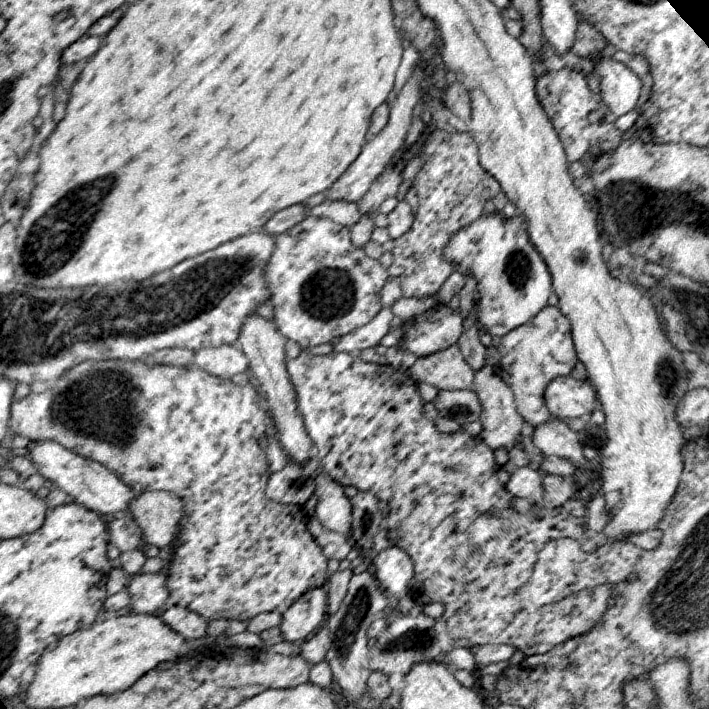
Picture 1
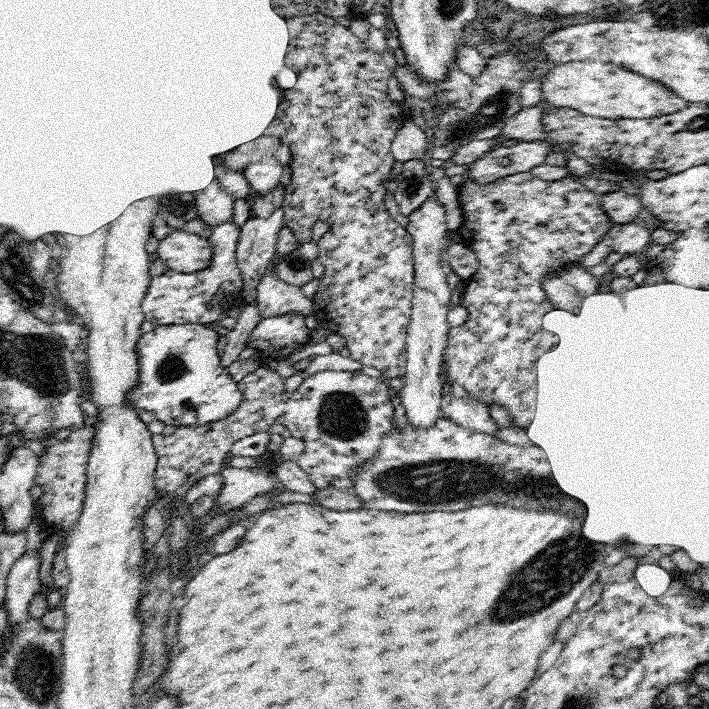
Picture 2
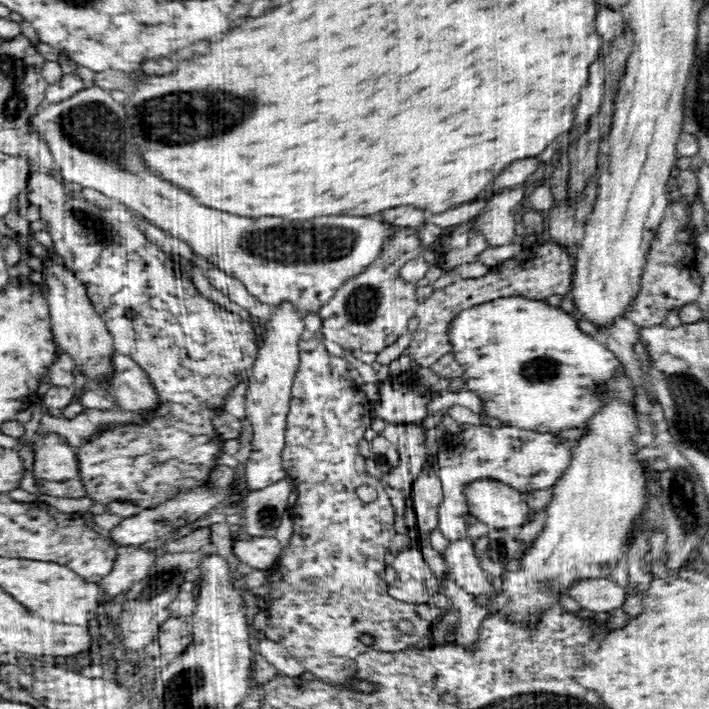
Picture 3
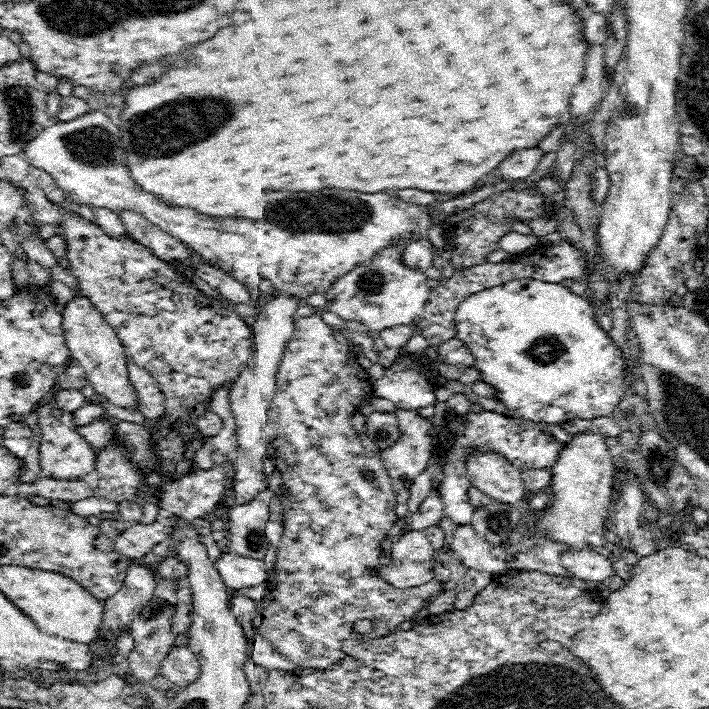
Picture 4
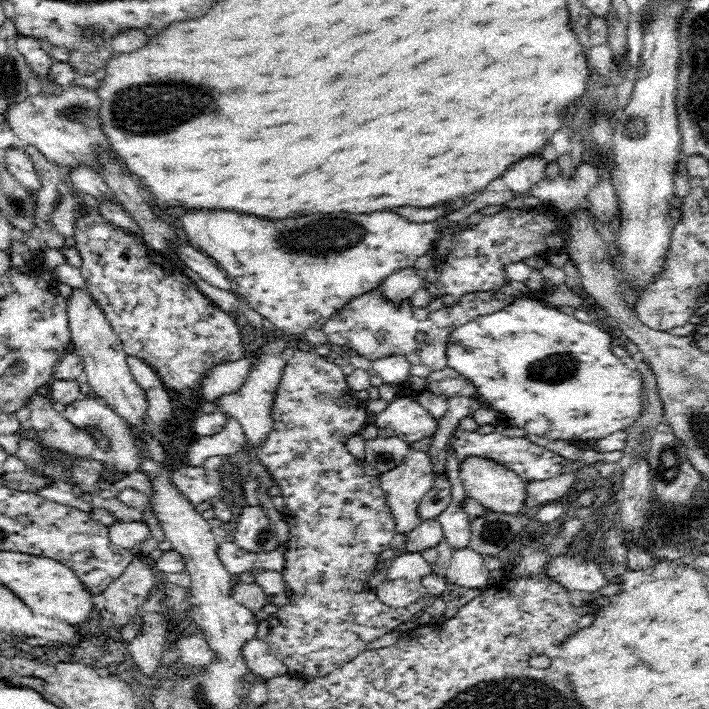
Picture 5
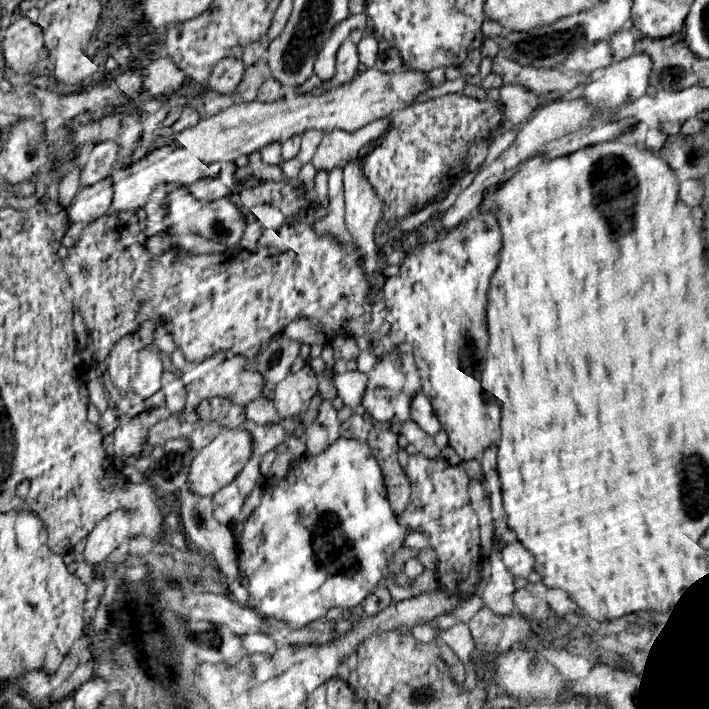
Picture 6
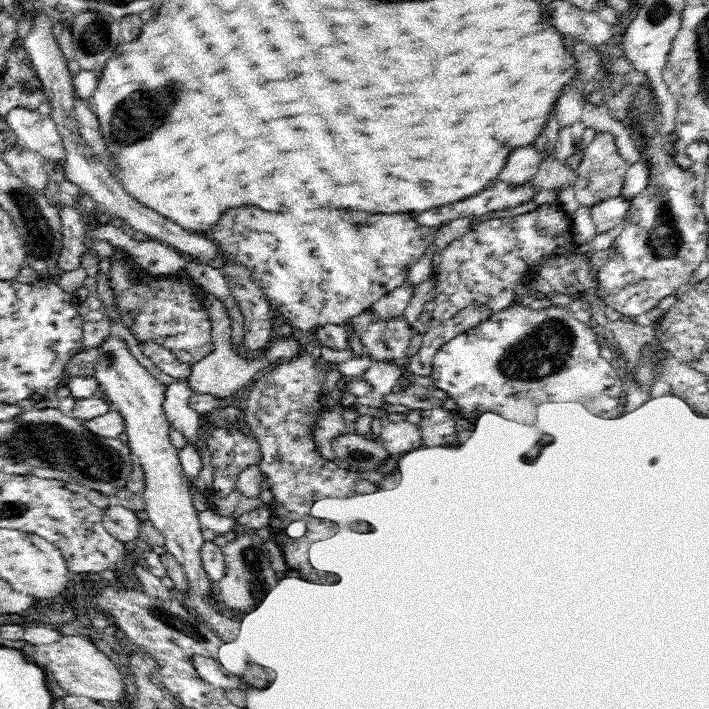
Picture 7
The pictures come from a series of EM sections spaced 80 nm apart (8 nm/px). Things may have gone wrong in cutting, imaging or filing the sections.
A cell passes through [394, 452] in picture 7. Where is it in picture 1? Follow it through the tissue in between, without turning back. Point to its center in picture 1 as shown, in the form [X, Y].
[432, 331]

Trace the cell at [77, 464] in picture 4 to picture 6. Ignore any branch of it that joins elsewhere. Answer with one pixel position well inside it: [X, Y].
[324, 67]

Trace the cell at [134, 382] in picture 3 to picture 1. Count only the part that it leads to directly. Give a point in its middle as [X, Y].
[159, 514]

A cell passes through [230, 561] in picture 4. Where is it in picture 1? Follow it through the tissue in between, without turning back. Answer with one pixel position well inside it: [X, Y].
[395, 570]

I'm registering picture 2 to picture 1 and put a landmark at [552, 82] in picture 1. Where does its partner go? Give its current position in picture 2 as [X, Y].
[67, 507]

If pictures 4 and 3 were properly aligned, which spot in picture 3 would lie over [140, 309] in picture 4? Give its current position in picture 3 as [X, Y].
[132, 300]

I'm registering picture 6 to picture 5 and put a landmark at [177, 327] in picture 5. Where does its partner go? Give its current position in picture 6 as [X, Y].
[406, 174]

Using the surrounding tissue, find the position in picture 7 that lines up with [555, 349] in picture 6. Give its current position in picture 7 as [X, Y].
[305, 131]

